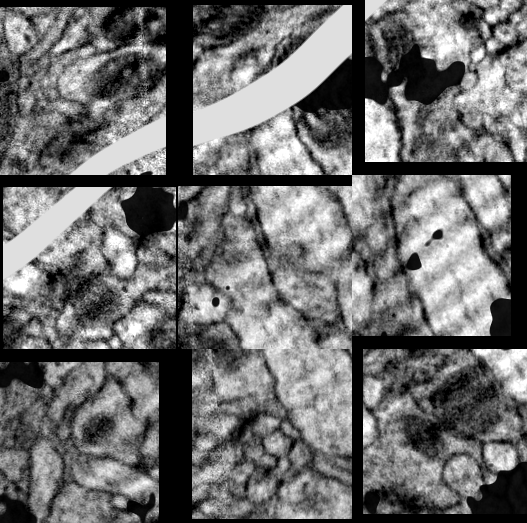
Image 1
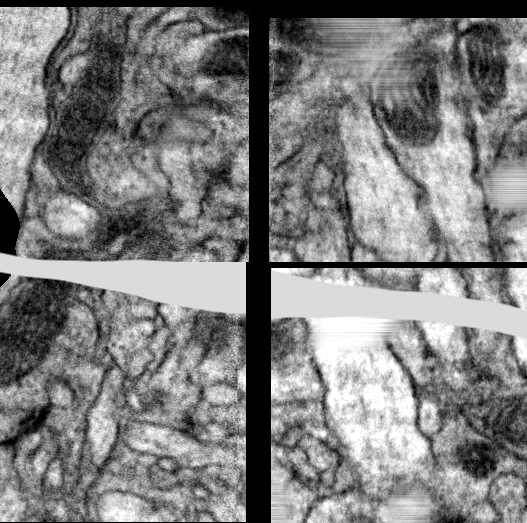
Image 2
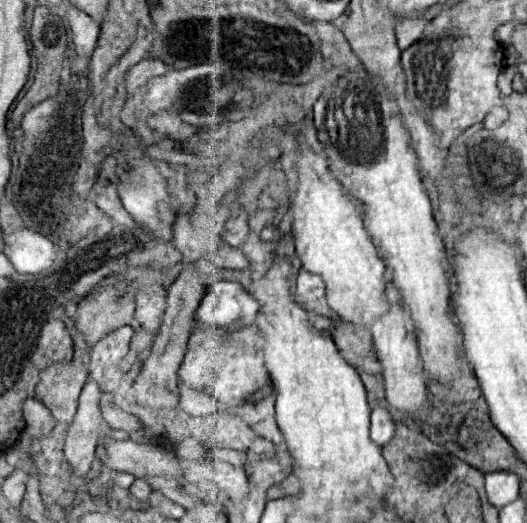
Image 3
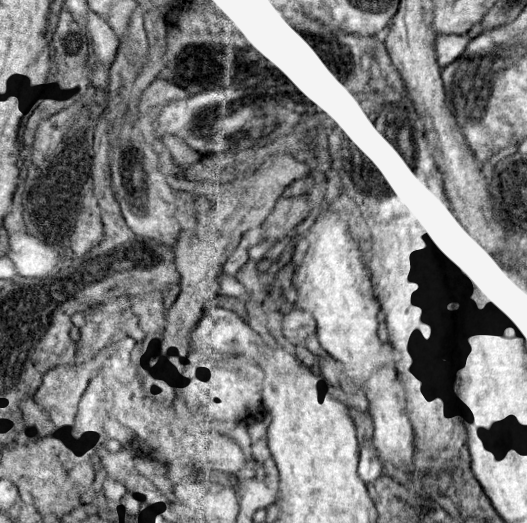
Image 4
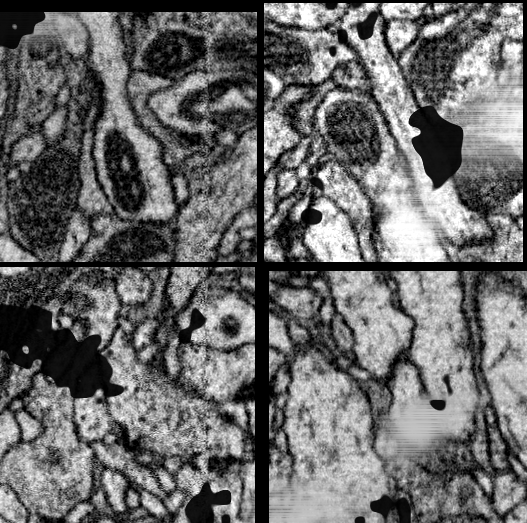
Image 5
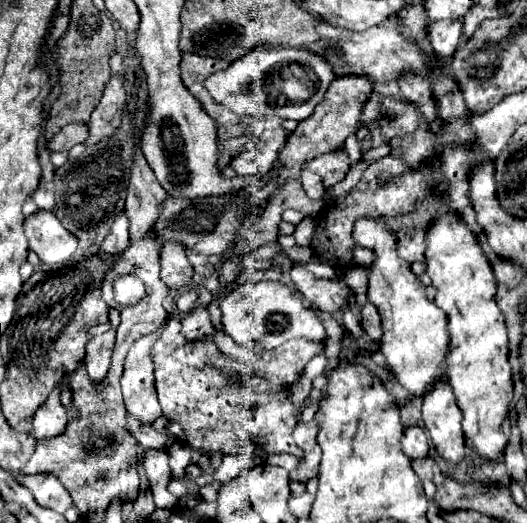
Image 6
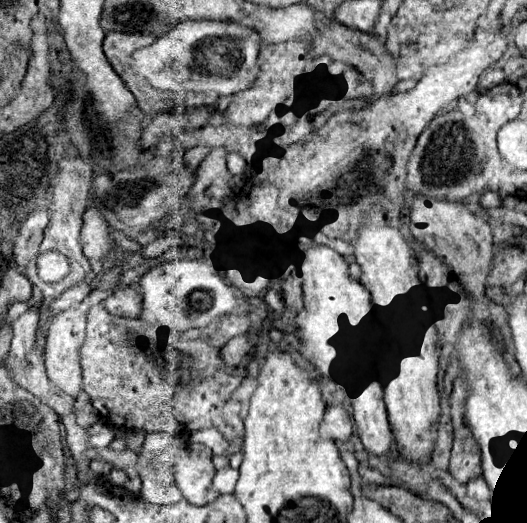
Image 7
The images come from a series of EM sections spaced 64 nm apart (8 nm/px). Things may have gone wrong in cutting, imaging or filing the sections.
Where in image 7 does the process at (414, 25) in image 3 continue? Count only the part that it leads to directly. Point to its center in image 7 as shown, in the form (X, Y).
(361, 14)

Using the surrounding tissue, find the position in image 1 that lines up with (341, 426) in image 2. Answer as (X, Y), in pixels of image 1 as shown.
(292, 412)

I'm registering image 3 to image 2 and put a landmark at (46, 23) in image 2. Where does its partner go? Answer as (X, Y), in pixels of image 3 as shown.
(6, 71)

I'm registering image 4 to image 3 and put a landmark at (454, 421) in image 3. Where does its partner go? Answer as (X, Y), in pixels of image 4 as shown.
(437, 466)

